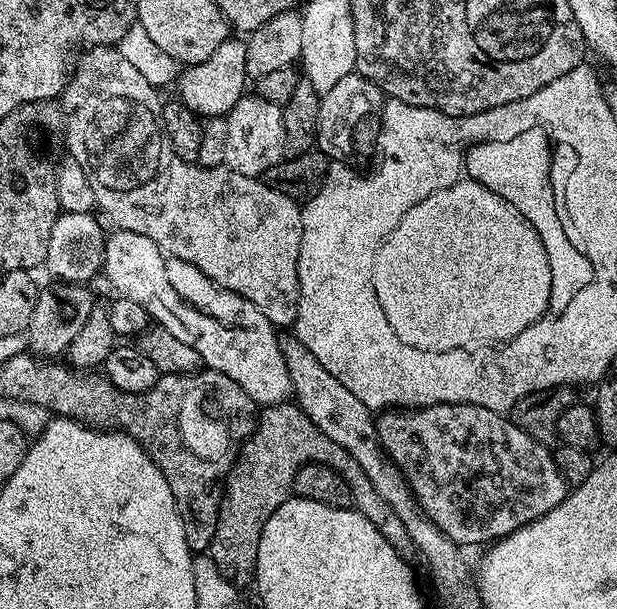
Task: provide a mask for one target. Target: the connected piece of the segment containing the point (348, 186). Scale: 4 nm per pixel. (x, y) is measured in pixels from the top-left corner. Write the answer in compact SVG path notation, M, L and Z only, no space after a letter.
M332 161L326 171L326 179L322 183L322 187L308 201L303 202L300 210L300 218L302 219L302 247L298 255L298 283L300 284L300 306L298 307L298 315L296 316L296 324L294 326L294 335L306 347L306 351L311 351L314 359L318 359L318 363L322 363L322 367L326 367L326 371L330 371L330 375L334 375L334 379L338 379L338 383L342 383L342 387L346 387L346 391L351 391L354 395L358 395L358 399L362 399L362 403L373 411L383 410L385 407L419 407L422 405L477 405L478 407L486 407L490 411L504 415L514 407L514 403L518 403L518 399L522 399L531 393L546 393L559 390L559 385L575 385L576 387L584 387L589 384L585 377L580 375L580 363L572 365L568 359L556 357L552 345L556 345L556 331L560 331L560 316L566 311L566 307L552 307L550 299L544 301L543 309L537 313L524 327L520 329L520 333L524 333L520 337L520 342L514 343L510 349L505 351L484 351L484 354L474 353L472 347L464 347L460 351L454 353L444 353L438 357L423 356L420 353L412 352L412 349L405 348L390 331L386 319L384 319L384 301L380 298L380 290L376 286L376 269L374 267L375 253L379 247L390 235L388 225L392 225L392 221L396 221L396 213L400 213L400 209L404 209L404 205L400 205L400 201L392 201L392 189L384 189L384 185L376 185L371 180L368 181L364 177L356 177L356 173L351 169L351 164L342 161Z

